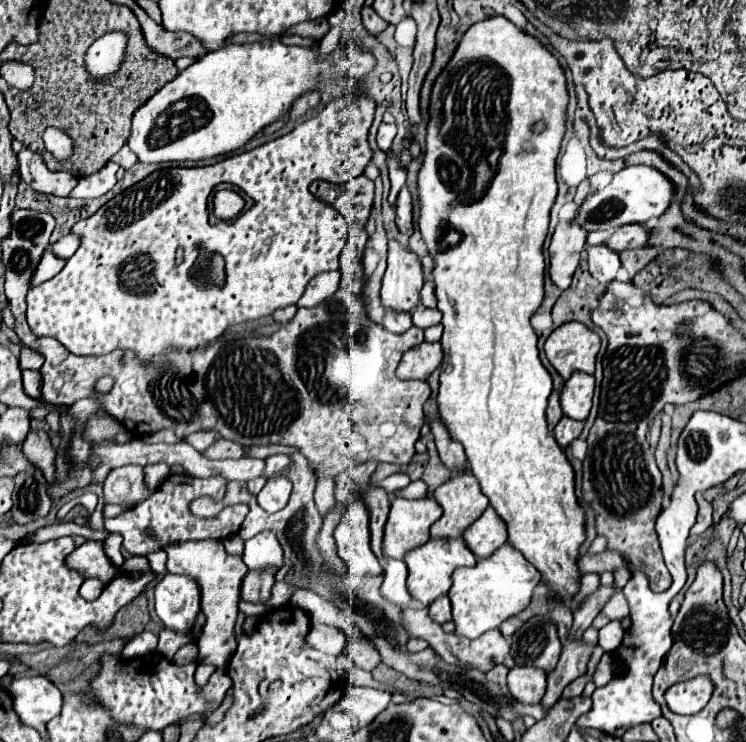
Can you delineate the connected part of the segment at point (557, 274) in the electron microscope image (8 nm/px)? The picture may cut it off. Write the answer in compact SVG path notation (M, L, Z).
M560 221L550 243L550 277L560 289L568 289L580 261L580 251L586 247L586 235L578 223Z

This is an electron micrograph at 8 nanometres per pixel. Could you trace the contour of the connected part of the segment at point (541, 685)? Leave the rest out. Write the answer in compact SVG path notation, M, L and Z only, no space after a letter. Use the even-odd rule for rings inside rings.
M520 665L512 667L508 673L508 691L518 703L540 703L546 693L546 671Z

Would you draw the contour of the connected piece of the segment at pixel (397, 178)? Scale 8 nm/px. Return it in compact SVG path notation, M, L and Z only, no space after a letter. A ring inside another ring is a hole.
M388 159L388 169L390 169L390 181L392 181L392 189L390 189L388 201L390 201L390 205L394 207L396 195L398 195L398 191L402 189L402 185L406 183L406 171L404 171L396 161L392 161L392 159Z

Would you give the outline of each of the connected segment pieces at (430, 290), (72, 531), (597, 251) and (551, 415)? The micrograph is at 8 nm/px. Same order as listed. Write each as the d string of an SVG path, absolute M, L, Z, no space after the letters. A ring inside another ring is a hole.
M426 281L420 291L420 303L424 307L436 307L436 295L434 295L434 283Z
M56 523L56 525L50 525L50 527L42 527L34 533L34 537L30 539L30 543L38 541L48 541L48 539L56 539L56 537L62 537L62 535L82 535L84 539L104 539L106 537L106 529L102 531L94 531L90 529L88 525L76 525L76 523Z
M600 243L600 245L592 245L586 249L588 251L588 269L590 275L600 281L600 283L610 283L612 279L616 279L616 273L620 269L620 259L618 253L612 251L608 245Z
M552 391L550 399L548 399L548 409L546 409L546 415L548 415L548 429L552 431L556 427L556 423L560 421L562 417L562 407L560 407L560 391Z

